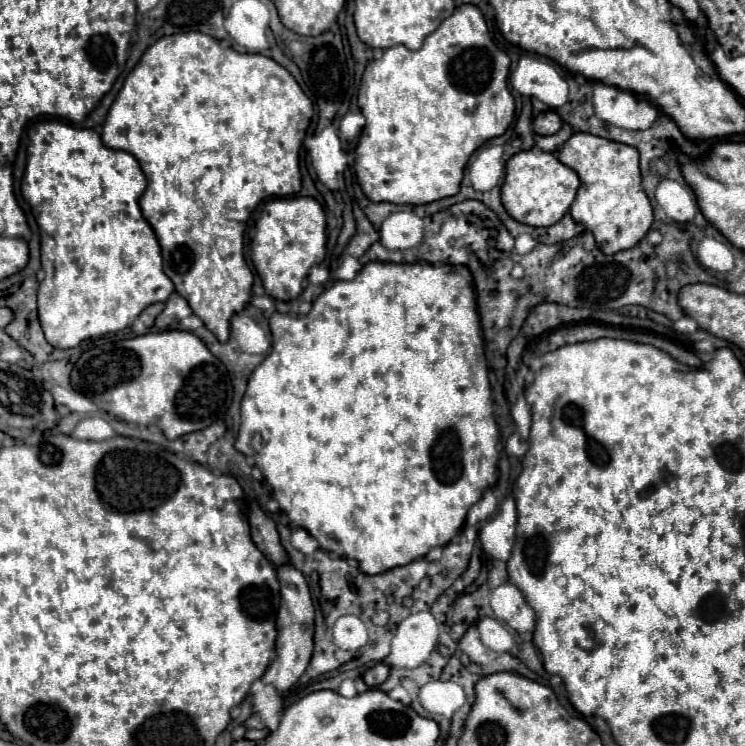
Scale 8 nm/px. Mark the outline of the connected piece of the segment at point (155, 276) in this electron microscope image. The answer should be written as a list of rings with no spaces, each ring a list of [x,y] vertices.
[[[37,122],[29,130],[27,166],[21,180],[21,194],[35,210],[41,230],[41,266],[45,280],[39,284],[39,322],[53,348],[75,348],[79,342],[117,332],[153,302],[165,302],[173,282],[163,272],[161,248],[139,210],[139,196],[147,186],[137,160],[101,144],[95,130],[73,128],[65,122]]]

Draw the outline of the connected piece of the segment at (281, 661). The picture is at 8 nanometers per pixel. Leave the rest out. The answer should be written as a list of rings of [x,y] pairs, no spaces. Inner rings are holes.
[[[279,566],[277,576],[281,582],[281,608],[277,614],[277,658],[263,674],[263,682],[275,684],[275,688],[285,696],[285,692],[297,682],[297,678],[309,666],[313,656],[313,636],[315,636],[315,610],[309,594],[309,586],[299,570],[289,566]]]

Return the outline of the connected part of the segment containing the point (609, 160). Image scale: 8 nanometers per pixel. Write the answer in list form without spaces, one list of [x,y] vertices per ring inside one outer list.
[[[573,134],[557,152],[557,158],[577,172],[581,186],[569,214],[585,224],[603,254],[633,248],[653,224],[653,208],[641,186],[639,152],[627,144],[611,142],[593,134]]]

